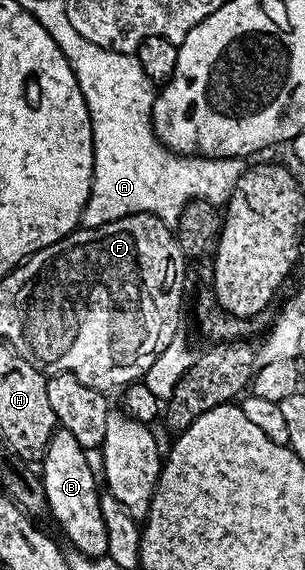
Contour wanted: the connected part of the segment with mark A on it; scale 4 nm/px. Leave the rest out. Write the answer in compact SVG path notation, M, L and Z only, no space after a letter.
M64 28L58 34L61 50L68 55L68 63L78 80L78 88L86 100L86 108L92 125L92 151L94 168L92 169L92 187L80 214L80 226L101 226L131 214L153 214L169 224L175 223L188 202L209 202L217 208L223 207L232 195L232 189L244 175L244 158L206 158L173 154L167 146L156 139L152 131L152 105L156 103L157 91L154 83L142 72L142 64L132 54L122 54L119 49L104 44L88 42L77 38L71 29Z

